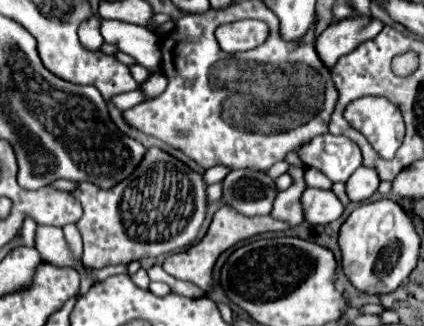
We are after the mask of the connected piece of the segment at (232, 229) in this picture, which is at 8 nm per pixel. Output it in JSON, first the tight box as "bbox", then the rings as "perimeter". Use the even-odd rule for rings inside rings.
{"bbox":[162,205,290,291],"perimeter":[[[222,205],[222,207],[216,211],[216,215],[214,215],[214,219],[212,219],[212,223],[210,223],[210,229],[208,229],[208,233],[204,235],[204,239],[202,239],[200,243],[192,245],[190,249],[182,251],[182,253],[172,253],[172,255],[168,255],[162,267],[164,267],[172,277],[184,279],[184,281],[192,281],[192,283],[196,283],[198,287],[202,287],[204,291],[210,291],[210,287],[212,287],[212,267],[214,267],[214,263],[216,263],[216,259],[218,259],[218,255],[220,255],[222,251],[226,251],[228,247],[236,245],[238,241],[250,239],[250,237],[254,237],[254,235],[258,235],[258,233],[266,233],[266,231],[286,231],[286,229],[290,229],[288,223],[276,221],[276,219],[272,219],[270,215],[264,215],[264,217],[244,217],[244,215],[240,215],[238,211],[232,211],[232,207]]]}

